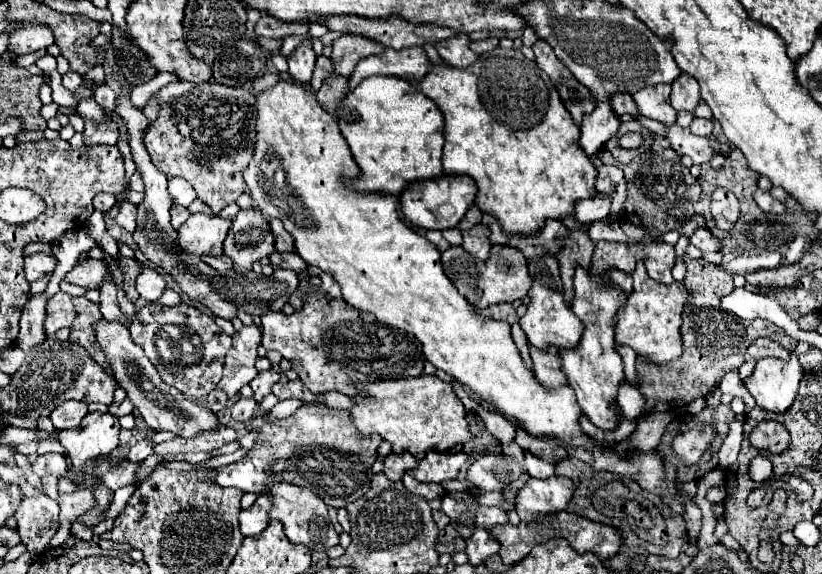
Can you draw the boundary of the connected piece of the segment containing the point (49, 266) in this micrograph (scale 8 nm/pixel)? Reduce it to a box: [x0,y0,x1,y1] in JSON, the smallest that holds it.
[25,253,57,281]

